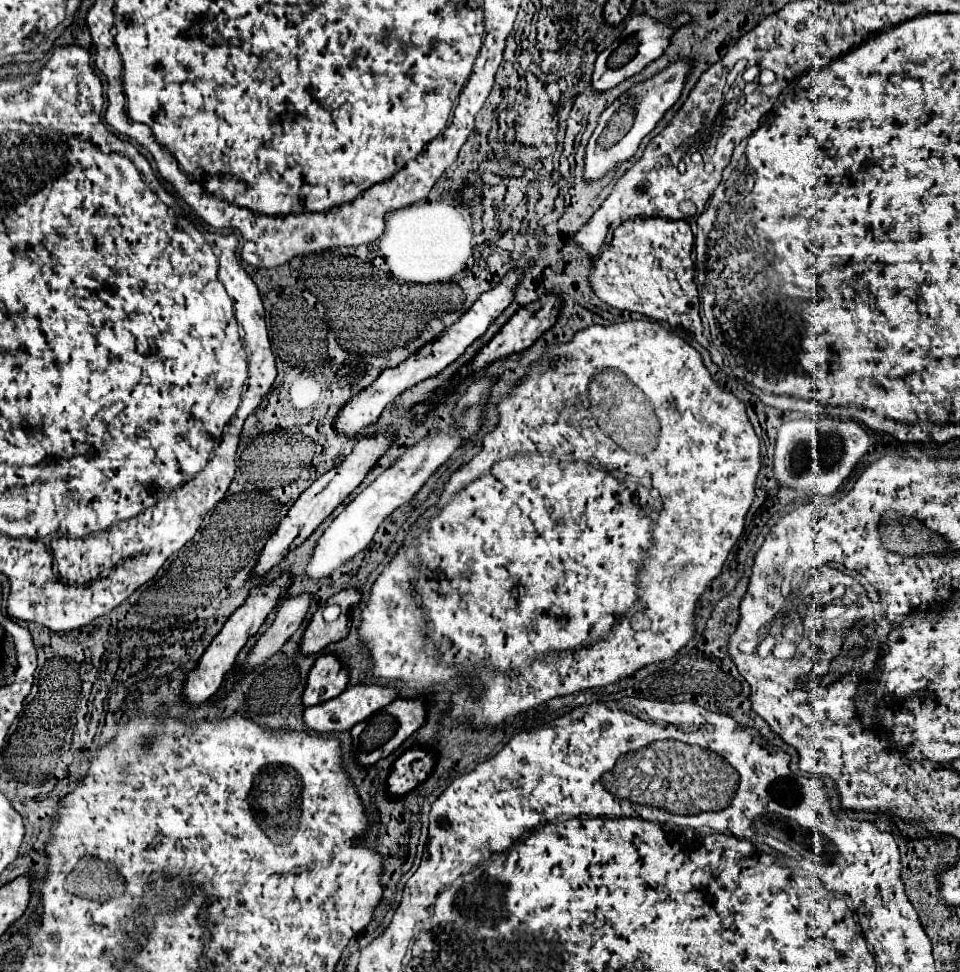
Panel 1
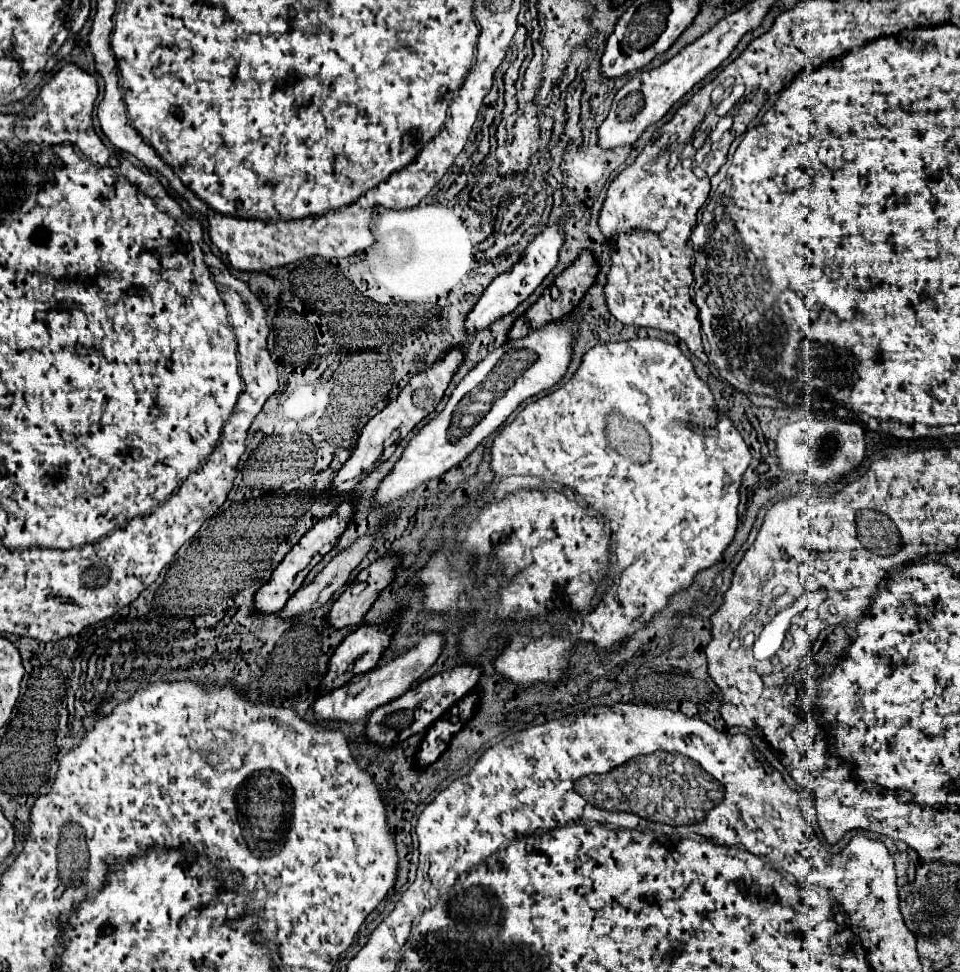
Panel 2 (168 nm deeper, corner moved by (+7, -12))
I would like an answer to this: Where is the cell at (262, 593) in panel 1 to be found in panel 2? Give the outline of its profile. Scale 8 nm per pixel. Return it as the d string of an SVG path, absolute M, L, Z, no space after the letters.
M348 499L342 501L342 505L340 505L332 515L322 517L322 521L316 523L316 525L292 547L292 551L290 551L290 553L282 559L282 563L274 569L272 577L256 591L256 595L254 595L254 611L256 611L256 613L270 615L270 613L274 613L274 611L280 611L280 609L286 605L286 601L302 587L304 577L308 575L308 571L310 571L316 563L320 563L320 559L336 545L340 533L342 533L342 531L346 529L346 525L348 525L352 513L354 513L354 511L352 511L352 501L348 501Z

